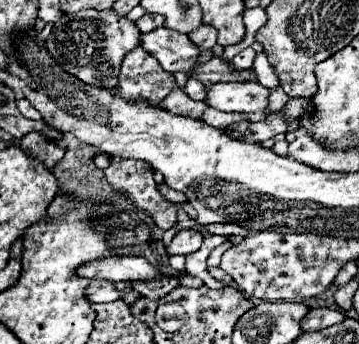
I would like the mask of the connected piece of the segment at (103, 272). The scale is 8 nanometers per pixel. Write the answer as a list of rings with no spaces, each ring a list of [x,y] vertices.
[[[114,255],[84,263],[78,269],[80,277],[88,279],[108,279],[108,281],[140,281],[140,279],[158,279],[162,275],[156,265],[140,255]]]

